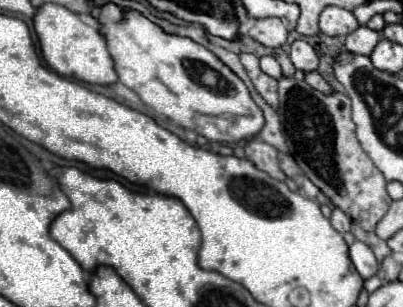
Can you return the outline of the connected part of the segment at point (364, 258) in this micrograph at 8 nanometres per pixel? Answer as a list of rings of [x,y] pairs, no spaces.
[[[354,241],[350,245],[350,259],[352,259],[352,263],[358,269],[362,279],[370,279],[378,273],[378,261],[376,261],[372,249],[366,243]]]

